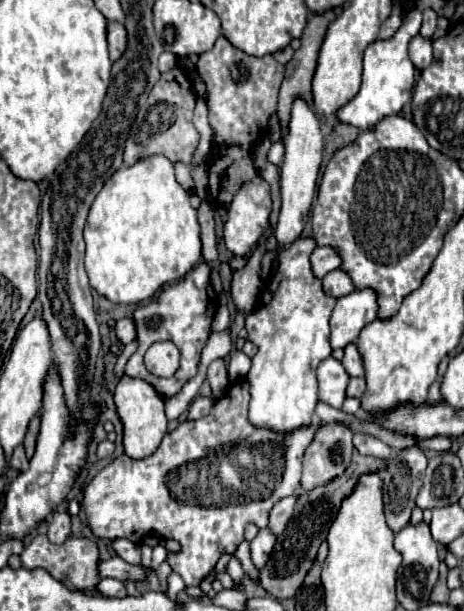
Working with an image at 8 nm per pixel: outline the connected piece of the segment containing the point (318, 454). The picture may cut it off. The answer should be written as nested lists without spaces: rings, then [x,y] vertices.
[[[324,423],[304,455],[302,491],[310,491],[318,485],[326,485],[334,477],[340,477],[350,465],[352,457],[352,429],[340,423]]]

